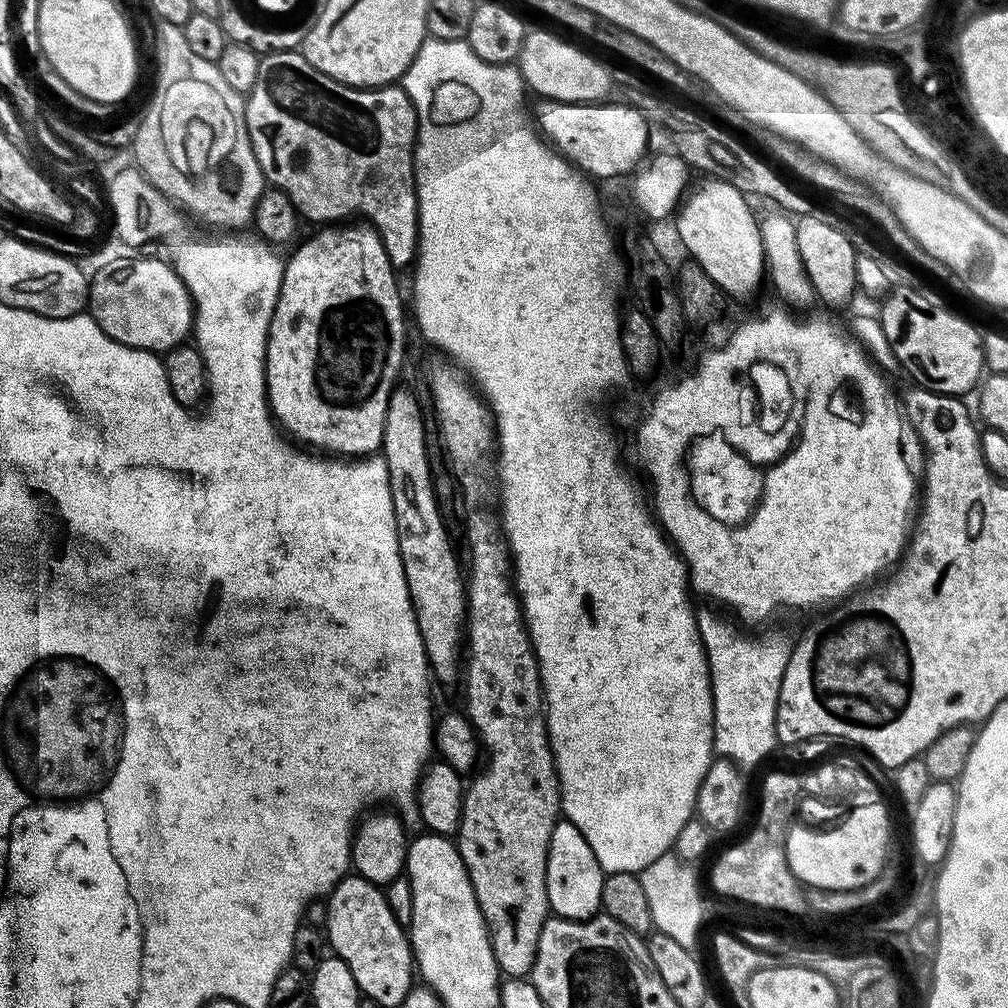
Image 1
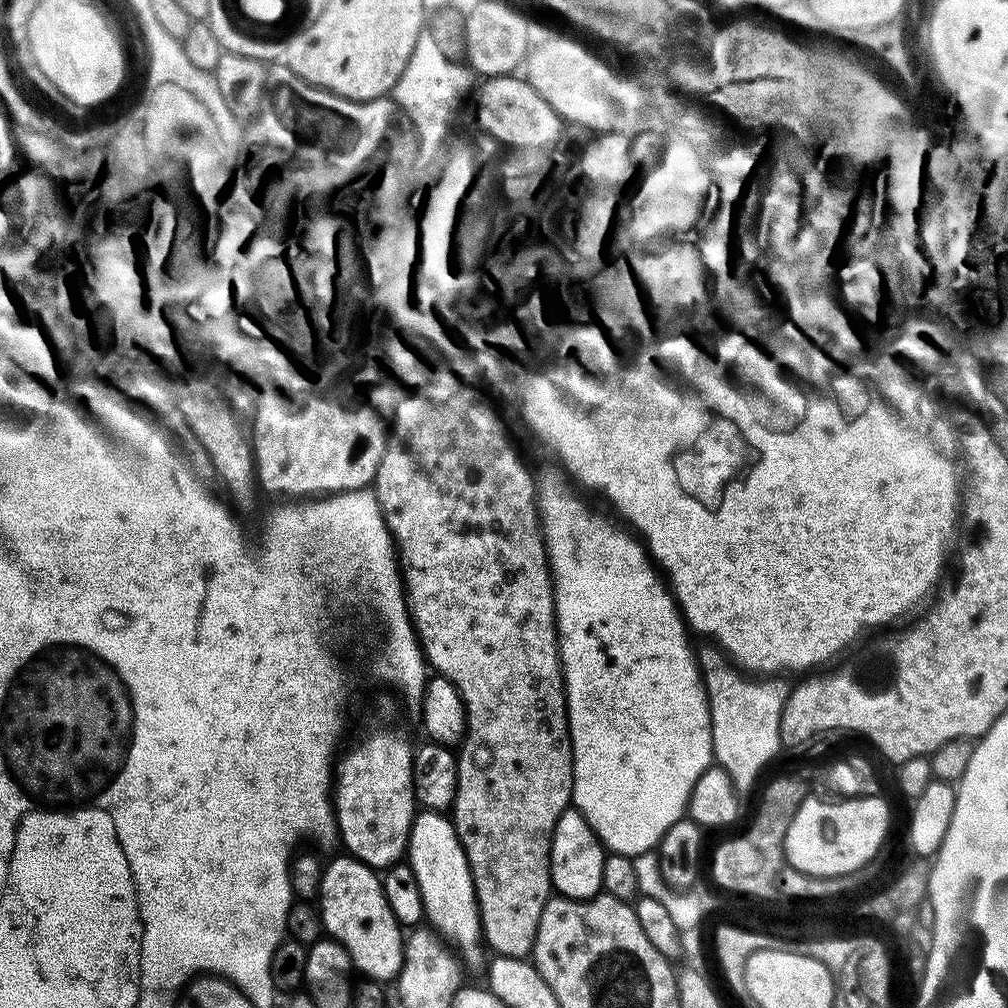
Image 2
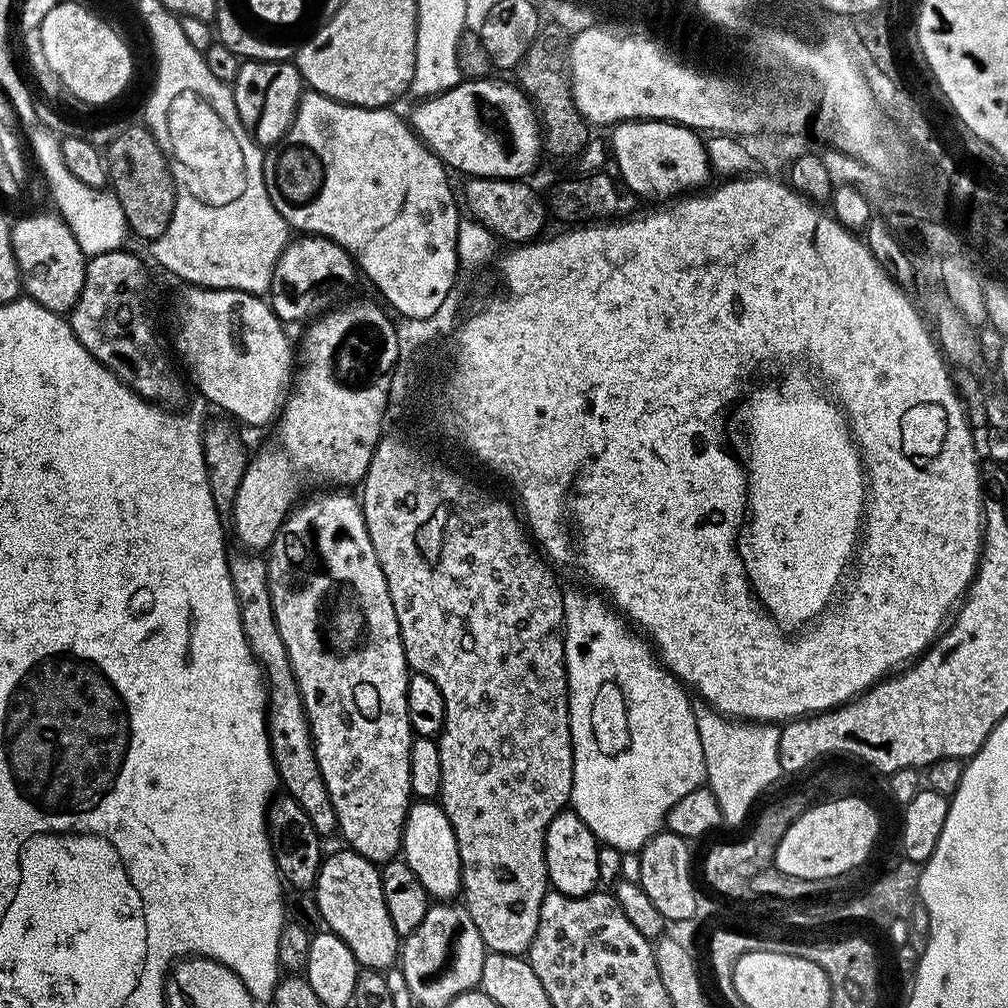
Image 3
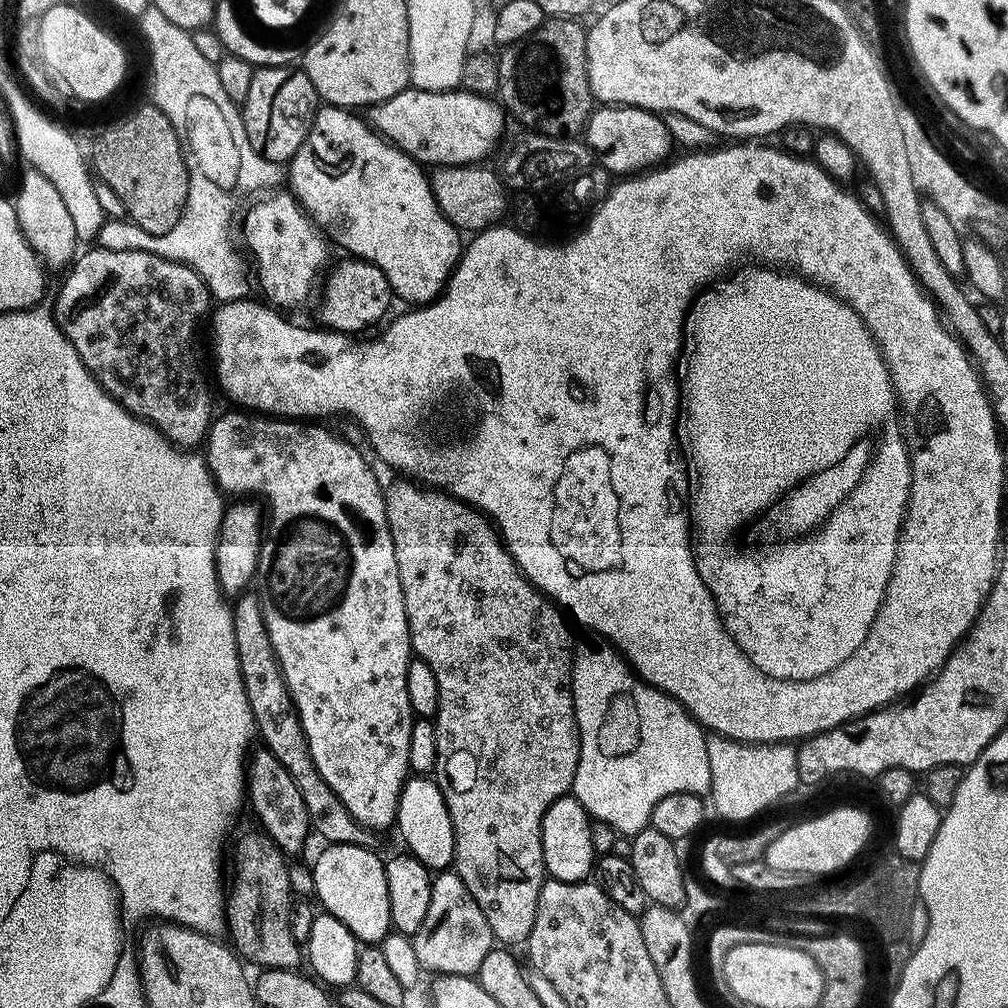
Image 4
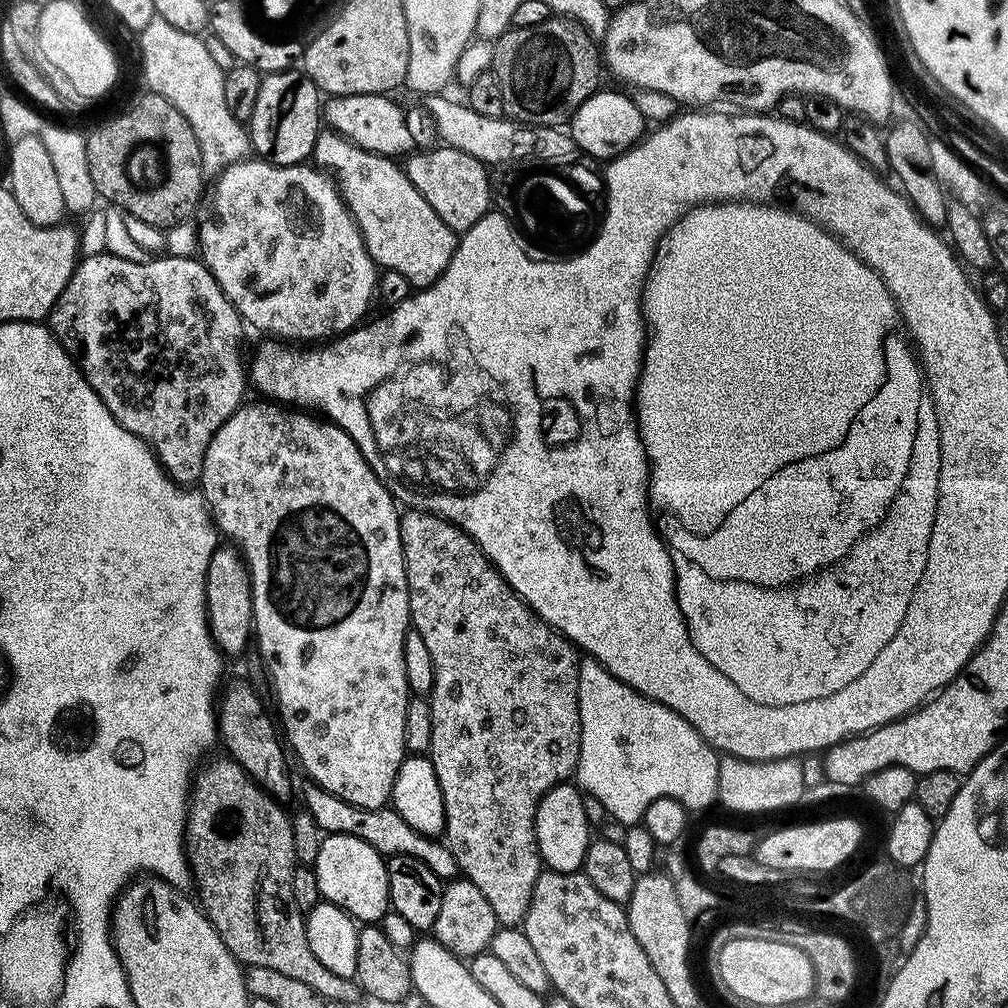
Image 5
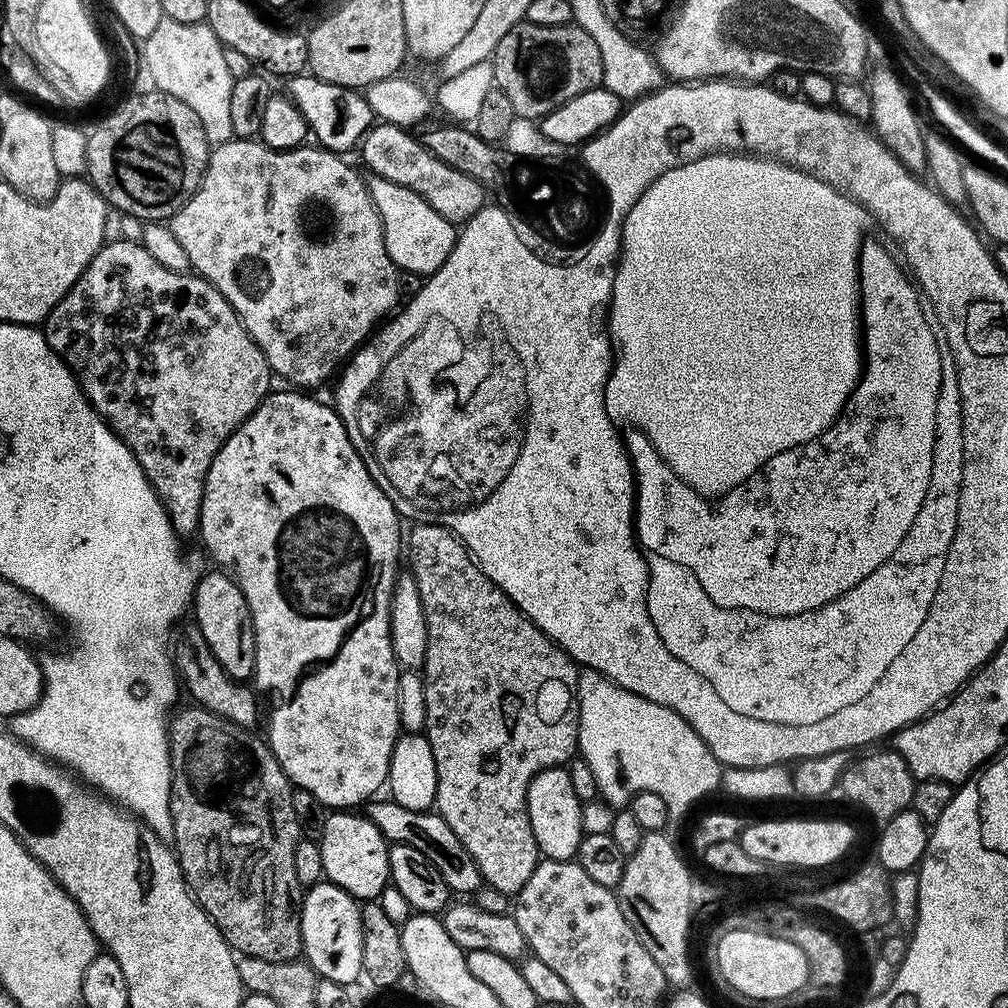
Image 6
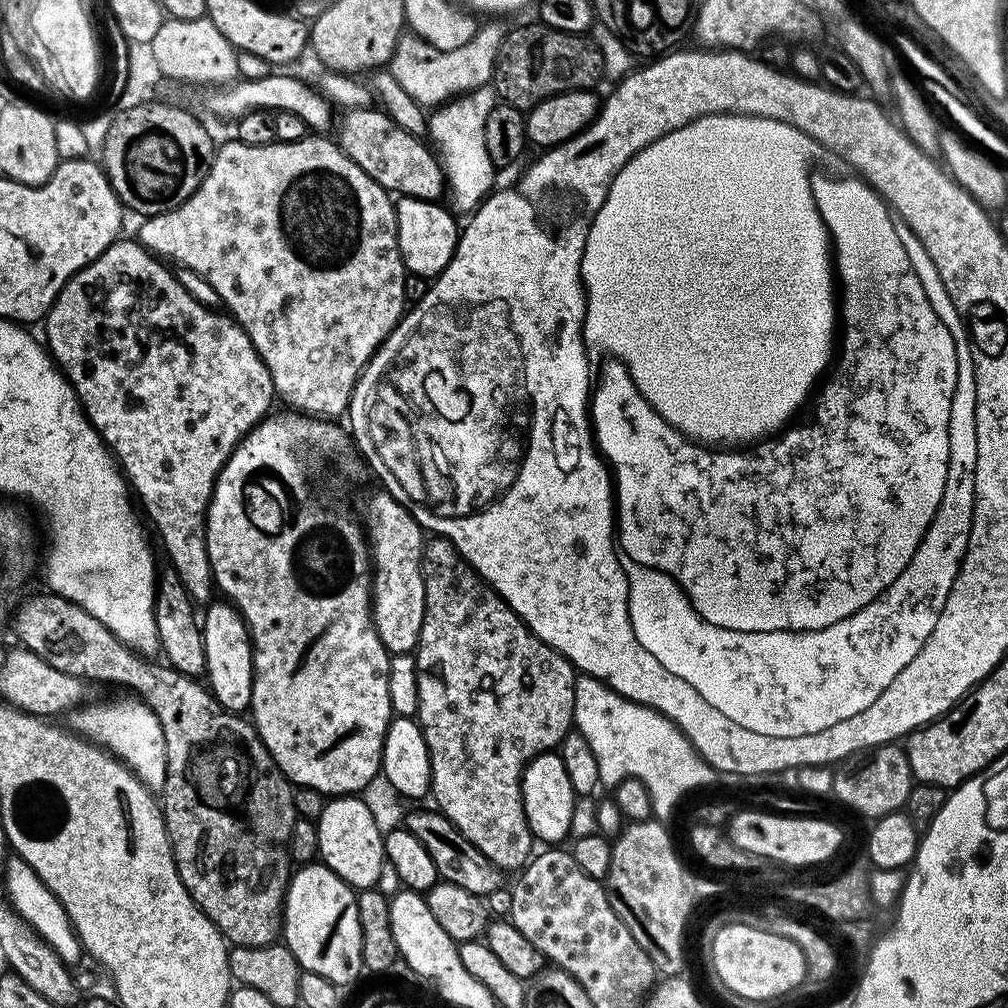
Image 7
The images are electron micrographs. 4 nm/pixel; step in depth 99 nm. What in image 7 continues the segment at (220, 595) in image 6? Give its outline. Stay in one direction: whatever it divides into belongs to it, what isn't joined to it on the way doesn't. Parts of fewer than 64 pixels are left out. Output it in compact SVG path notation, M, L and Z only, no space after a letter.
M219 598L202 612L202 631L206 650L206 684L212 697L225 712L244 714L252 707L254 662L252 661L252 634L236 605Z

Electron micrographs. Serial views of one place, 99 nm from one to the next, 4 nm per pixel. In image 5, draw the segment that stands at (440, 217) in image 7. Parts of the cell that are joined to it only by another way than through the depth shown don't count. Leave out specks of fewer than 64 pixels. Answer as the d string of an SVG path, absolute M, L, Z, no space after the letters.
M324 130L324 133L317 138L310 148L310 154L318 154L315 163L321 169L330 164L334 170L340 170L344 180L340 184L346 184L346 194L344 200L350 200L356 208L356 213L366 230L368 237L364 240L365 246L370 246L368 253L376 261L381 269L387 270L389 266L394 266L394 271L398 271L403 277L408 278L411 287L416 290L423 290L429 284L434 284L436 279L444 273L450 258L454 254L458 243L457 233L452 232L450 226L442 222L438 214L431 208L430 203L422 202L422 194L415 188L414 183L410 182L405 169L390 156L379 156L377 152L367 152L354 142L346 146L347 138L339 132Z

